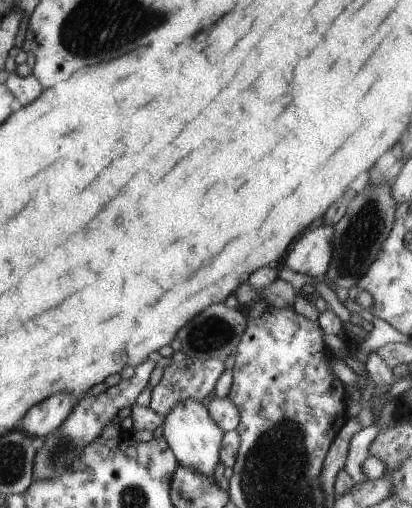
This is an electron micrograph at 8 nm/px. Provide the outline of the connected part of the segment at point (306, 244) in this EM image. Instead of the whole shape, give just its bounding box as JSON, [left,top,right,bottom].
[286,226,335,278]

